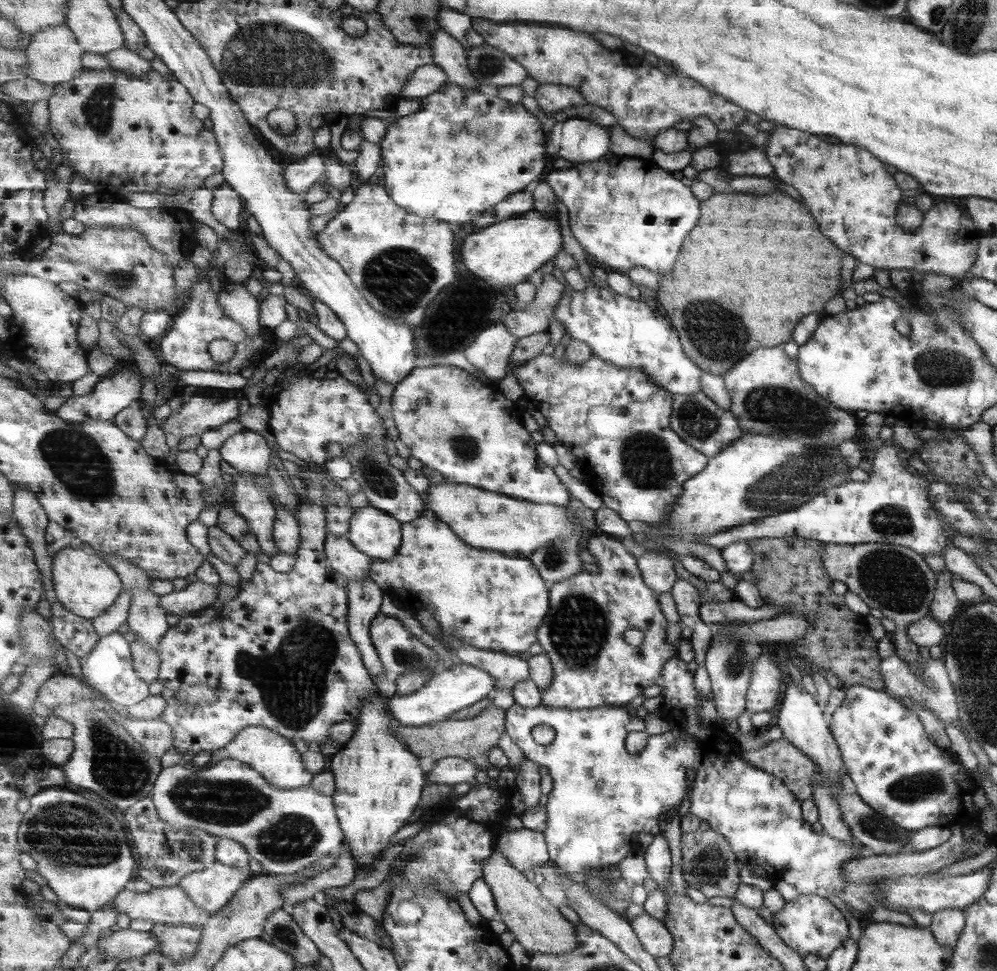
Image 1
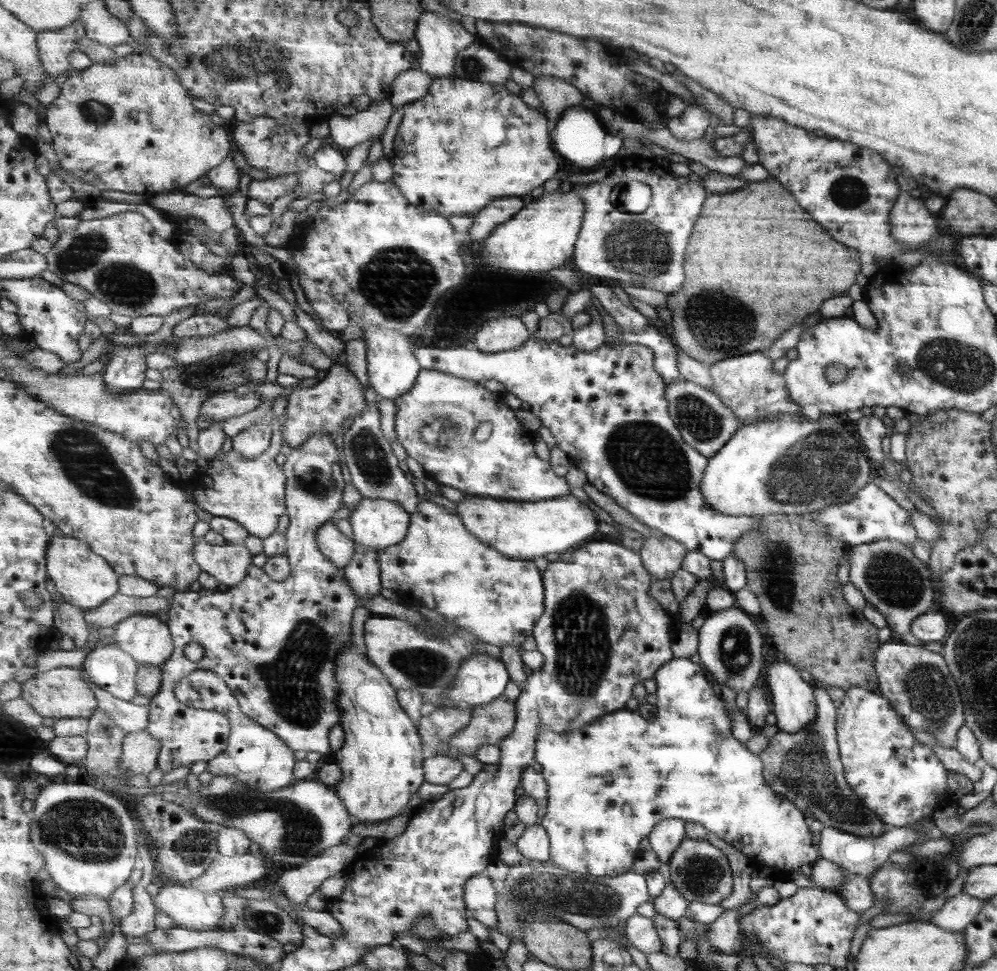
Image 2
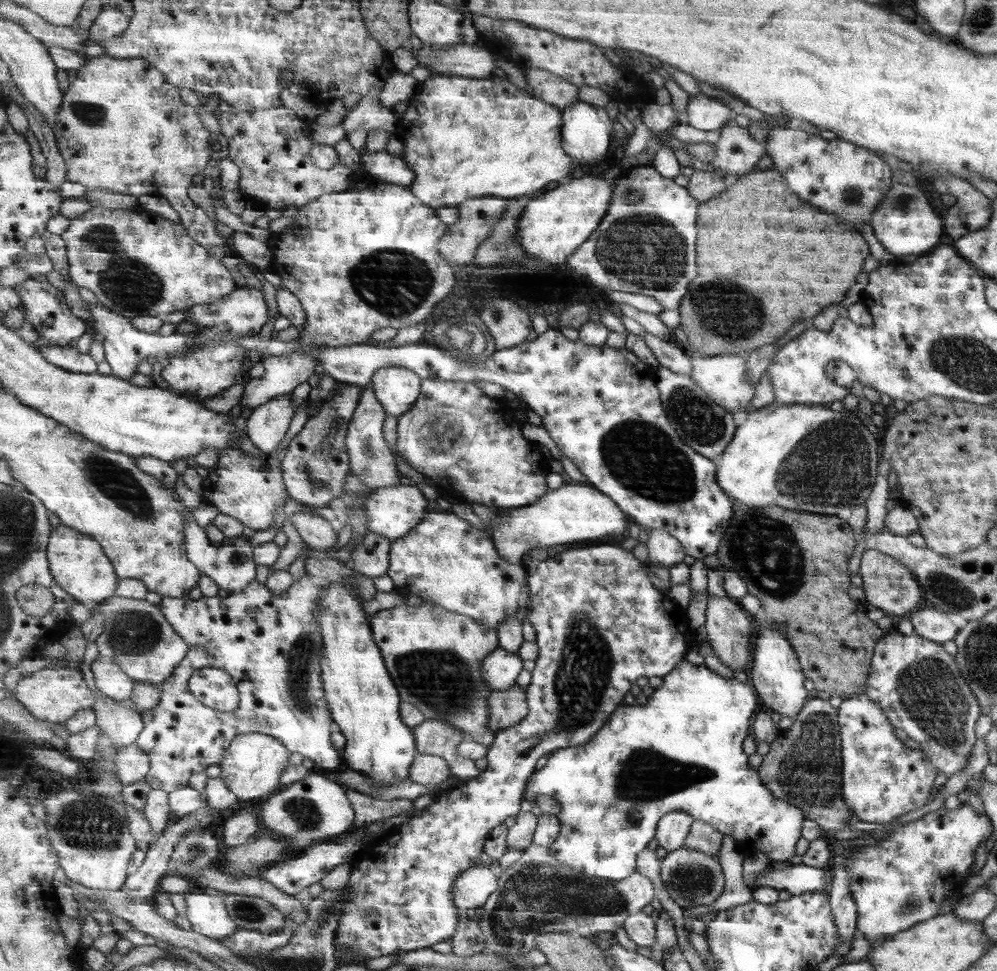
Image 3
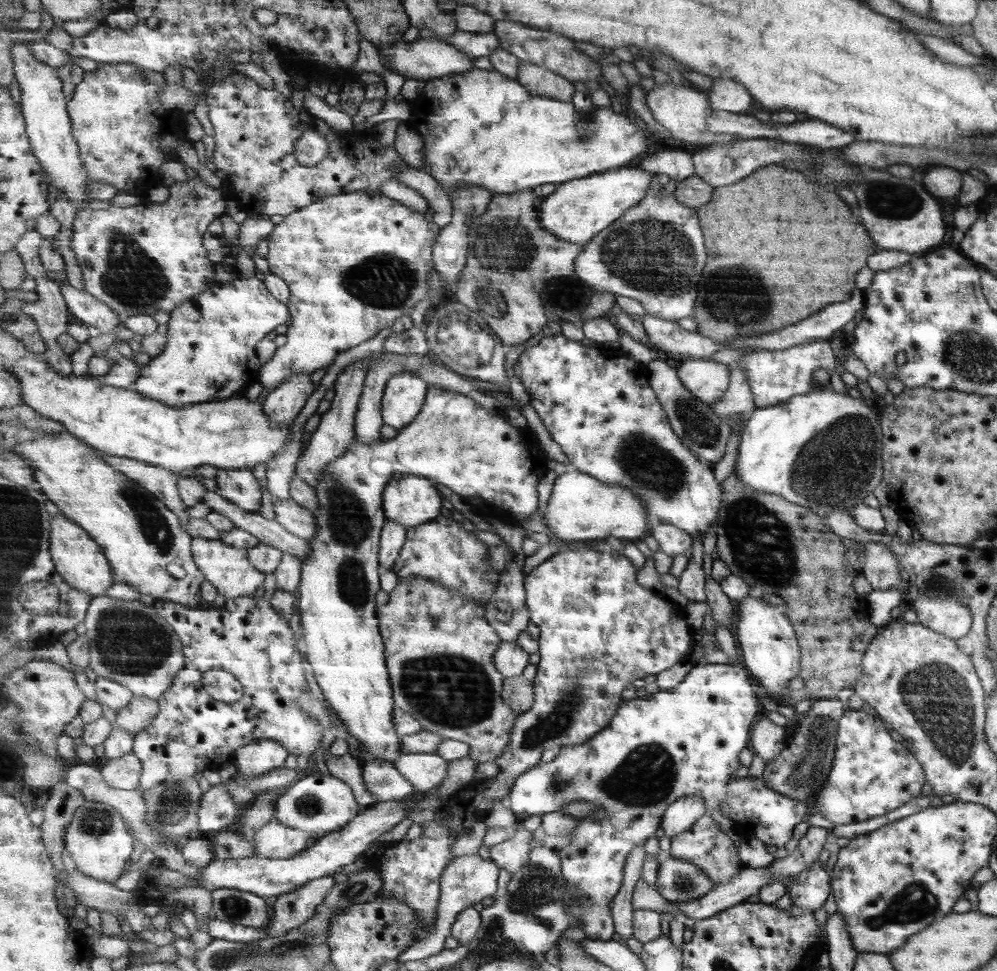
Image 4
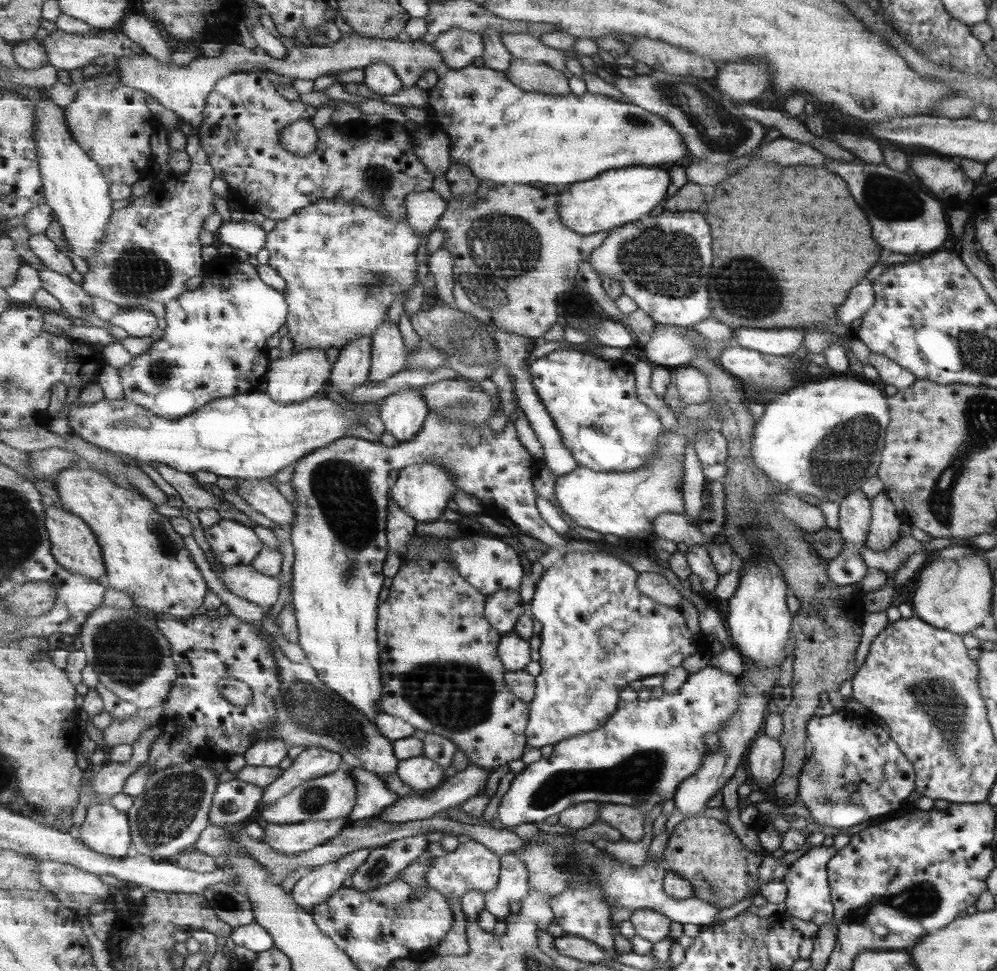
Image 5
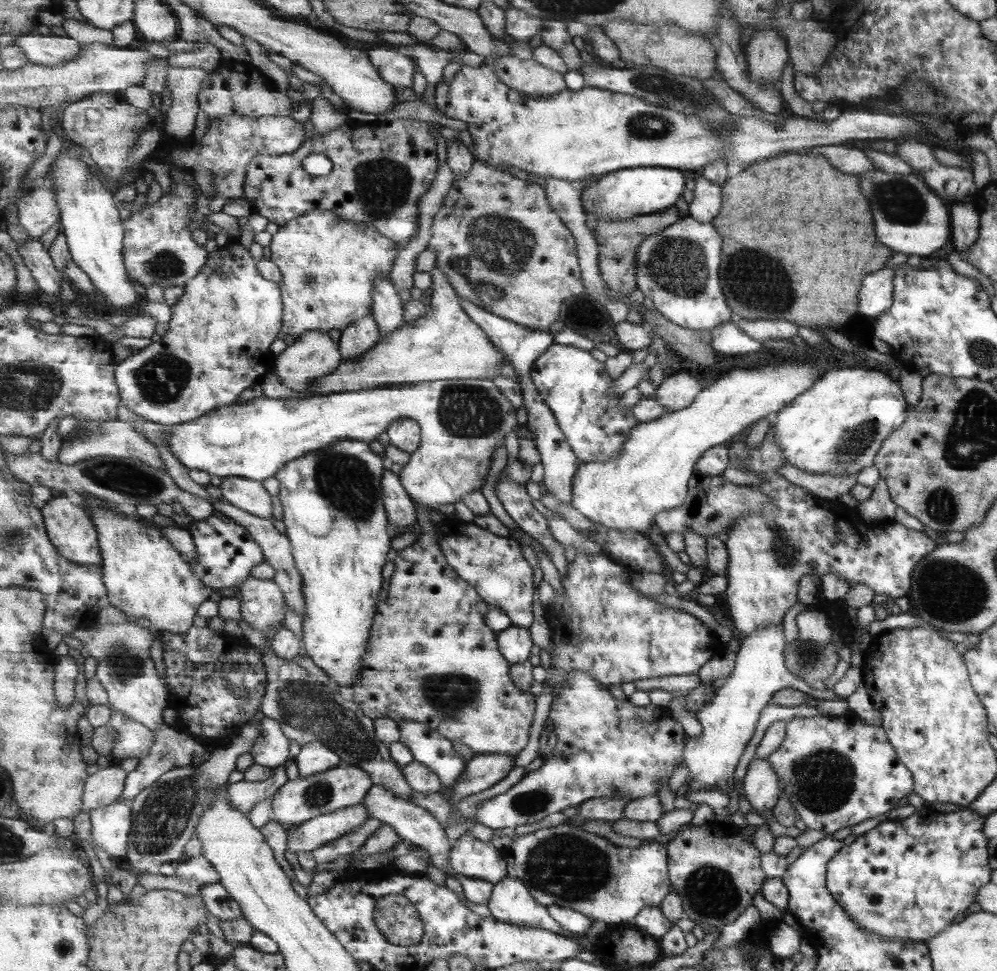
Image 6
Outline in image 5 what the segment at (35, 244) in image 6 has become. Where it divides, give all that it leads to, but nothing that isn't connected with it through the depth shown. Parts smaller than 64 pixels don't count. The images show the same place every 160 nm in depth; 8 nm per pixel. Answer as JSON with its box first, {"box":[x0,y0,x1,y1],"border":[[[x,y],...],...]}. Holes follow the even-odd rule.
{"box":[39,265,93,319],"border":[[[43,265],[39,271],[43,289],[61,301],[68,317],[81,319],[93,315],[93,298],[82,285],[77,285],[70,276],[61,275]]]}

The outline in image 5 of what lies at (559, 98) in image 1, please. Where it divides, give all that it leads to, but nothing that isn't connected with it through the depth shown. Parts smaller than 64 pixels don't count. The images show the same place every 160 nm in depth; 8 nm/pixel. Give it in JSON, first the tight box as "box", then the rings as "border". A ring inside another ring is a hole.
{"box":[507,59,572,96],"border":[[[513,59],[507,70],[510,81],[527,92],[567,96],[572,93],[570,79],[549,65],[526,59]]]}

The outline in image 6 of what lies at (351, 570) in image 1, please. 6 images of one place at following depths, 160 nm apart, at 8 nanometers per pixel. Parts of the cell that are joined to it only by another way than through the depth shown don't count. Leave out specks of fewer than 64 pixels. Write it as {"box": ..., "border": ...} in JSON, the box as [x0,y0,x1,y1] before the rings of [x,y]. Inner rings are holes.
{"box":[220,477,273,519],"border":[[[241,477],[223,478],[220,490],[231,504],[255,516],[273,519],[273,496],[261,481]]]}

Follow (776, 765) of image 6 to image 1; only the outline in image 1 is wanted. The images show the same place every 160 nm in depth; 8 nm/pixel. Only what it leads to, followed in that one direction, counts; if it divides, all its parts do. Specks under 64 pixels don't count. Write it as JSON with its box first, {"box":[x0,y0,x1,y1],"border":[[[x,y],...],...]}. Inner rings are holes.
{"box":[828,685,979,831],"border":[[[865,685],[844,688],[844,698],[828,718],[839,756],[845,768],[850,788],[859,799],[875,812],[891,819],[897,826],[917,831],[929,826],[947,827],[951,824],[968,826],[977,822],[979,809],[973,804],[976,779],[963,768],[955,756],[939,750],[923,732],[921,722],[895,698]]]}

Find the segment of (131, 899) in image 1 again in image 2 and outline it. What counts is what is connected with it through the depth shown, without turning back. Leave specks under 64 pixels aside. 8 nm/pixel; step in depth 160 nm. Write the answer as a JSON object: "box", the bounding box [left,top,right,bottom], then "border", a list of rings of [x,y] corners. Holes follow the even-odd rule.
{"box":[155,883,224,930],"border":[[[164,883],[159,891],[155,906],[174,920],[175,927],[217,930],[224,915],[222,894],[207,894],[180,883]]]}

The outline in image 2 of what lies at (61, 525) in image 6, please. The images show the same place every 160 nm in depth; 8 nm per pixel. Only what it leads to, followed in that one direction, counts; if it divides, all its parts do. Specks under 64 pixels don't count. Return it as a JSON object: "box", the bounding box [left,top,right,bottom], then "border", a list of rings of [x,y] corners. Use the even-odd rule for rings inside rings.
{"box":[48,534,120,611],"border":[[[54,534],[48,548],[48,576],[65,601],[87,611],[103,606],[120,592],[120,576],[106,558],[93,552],[83,540],[58,535]]]}

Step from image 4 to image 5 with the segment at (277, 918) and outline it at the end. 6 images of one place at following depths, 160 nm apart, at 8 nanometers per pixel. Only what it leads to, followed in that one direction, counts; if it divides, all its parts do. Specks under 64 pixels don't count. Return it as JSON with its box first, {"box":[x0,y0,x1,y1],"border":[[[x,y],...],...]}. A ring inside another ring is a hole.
{"box":[291,848,371,912],"border":[[[371,848],[346,854],[337,862],[325,864],[302,872],[302,877],[291,890],[292,897],[307,912],[313,912],[318,904],[327,902],[347,878],[352,879],[355,872],[368,860]]]}

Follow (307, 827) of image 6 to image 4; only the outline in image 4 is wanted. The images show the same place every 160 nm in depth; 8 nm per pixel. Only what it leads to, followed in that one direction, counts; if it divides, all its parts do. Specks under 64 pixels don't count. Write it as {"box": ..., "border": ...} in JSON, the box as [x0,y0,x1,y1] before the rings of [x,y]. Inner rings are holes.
{"box":[253,817,314,859],"border":[[[275,817],[256,832],[253,843],[257,857],[287,859],[294,858],[314,842],[310,832],[291,828],[289,825],[279,822],[279,819]]]}

